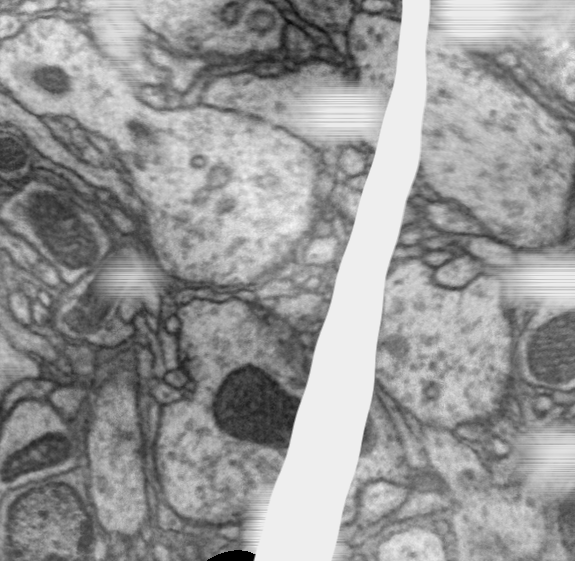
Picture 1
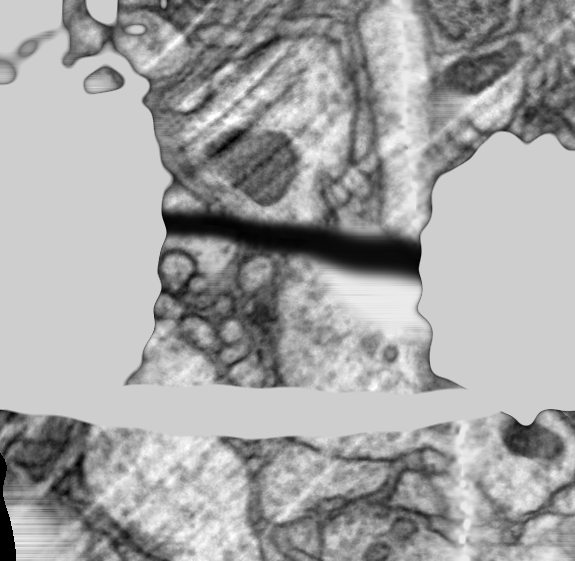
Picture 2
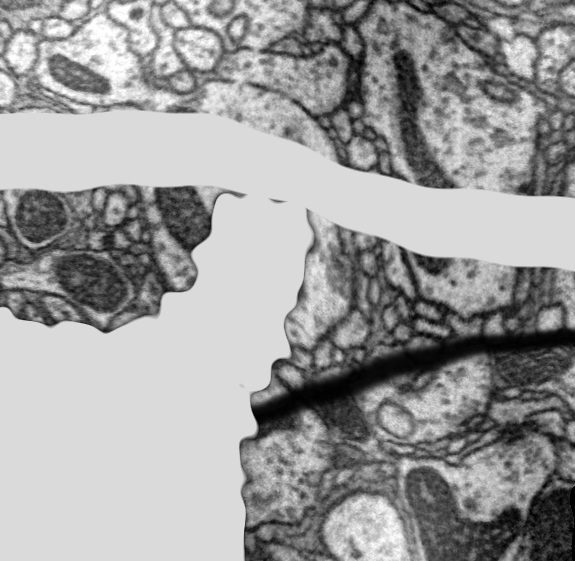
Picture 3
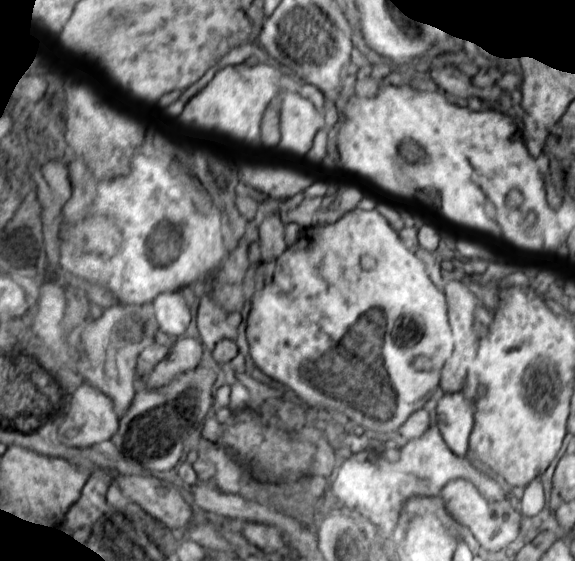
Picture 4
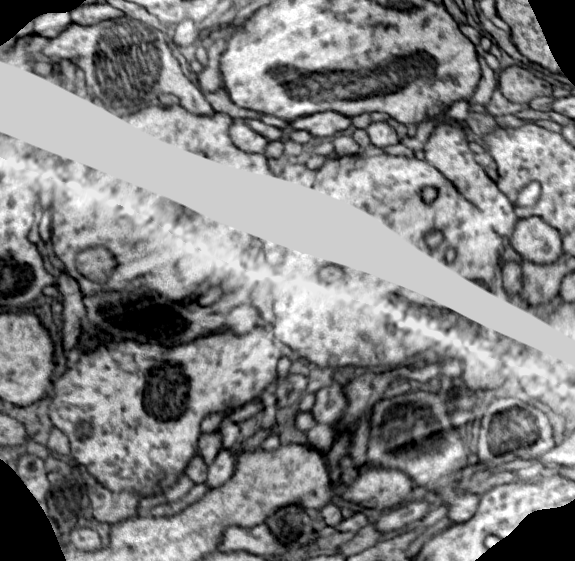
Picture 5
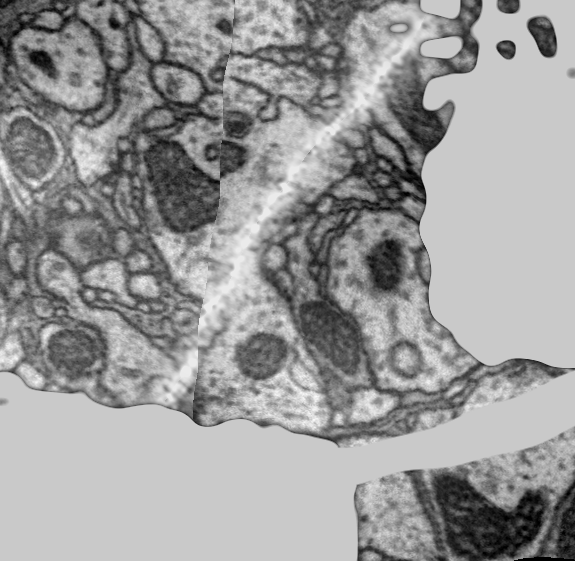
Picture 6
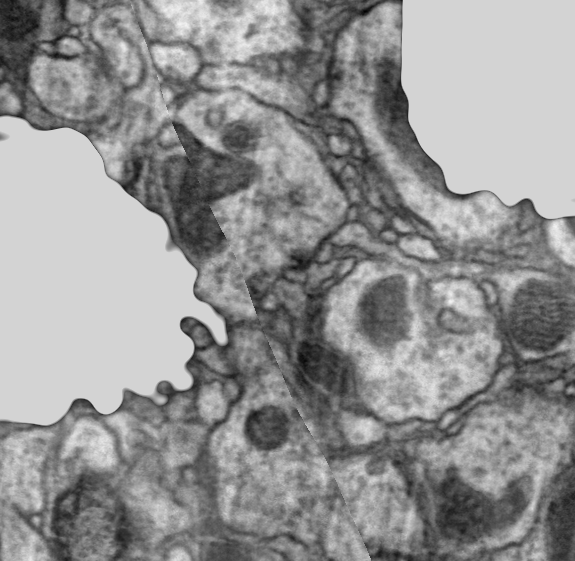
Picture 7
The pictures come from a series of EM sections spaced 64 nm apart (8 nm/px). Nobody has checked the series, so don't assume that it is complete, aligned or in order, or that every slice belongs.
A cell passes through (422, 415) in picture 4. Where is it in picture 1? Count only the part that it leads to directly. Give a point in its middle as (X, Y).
(154, 95)

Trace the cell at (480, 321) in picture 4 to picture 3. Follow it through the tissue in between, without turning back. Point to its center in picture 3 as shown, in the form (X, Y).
(288, 46)

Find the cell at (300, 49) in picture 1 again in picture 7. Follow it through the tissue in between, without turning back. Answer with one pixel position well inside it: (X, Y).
(317, 45)

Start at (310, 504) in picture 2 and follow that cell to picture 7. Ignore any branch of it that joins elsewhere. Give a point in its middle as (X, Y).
(280, 90)

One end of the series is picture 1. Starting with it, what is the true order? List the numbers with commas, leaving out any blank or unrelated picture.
1, 2, 3, 5, 6, 7, 4

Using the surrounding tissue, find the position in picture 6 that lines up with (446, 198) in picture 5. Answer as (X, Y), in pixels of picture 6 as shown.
(259, 104)

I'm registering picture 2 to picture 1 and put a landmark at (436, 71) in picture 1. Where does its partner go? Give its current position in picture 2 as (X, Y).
(196, 536)

